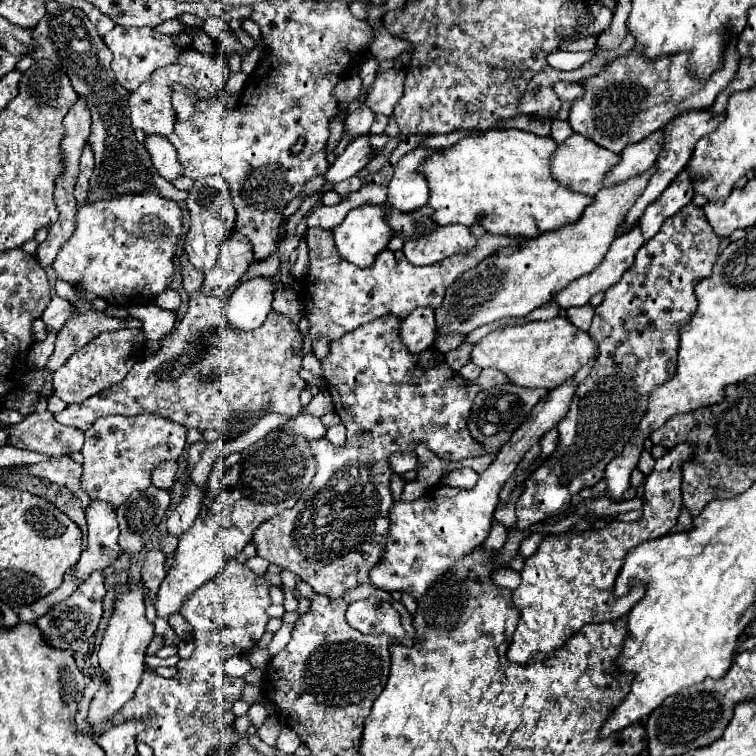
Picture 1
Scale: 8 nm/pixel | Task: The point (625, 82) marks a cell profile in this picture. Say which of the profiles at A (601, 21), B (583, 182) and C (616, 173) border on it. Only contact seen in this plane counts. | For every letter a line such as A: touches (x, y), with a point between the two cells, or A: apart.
A: apart
B: touches (596, 143)
C: touches (642, 140)

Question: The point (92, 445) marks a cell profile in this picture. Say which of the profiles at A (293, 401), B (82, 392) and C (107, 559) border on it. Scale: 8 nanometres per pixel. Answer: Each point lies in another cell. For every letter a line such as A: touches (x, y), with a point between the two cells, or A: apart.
A: touches (139, 414)
B: apart
C: touches (105, 502)

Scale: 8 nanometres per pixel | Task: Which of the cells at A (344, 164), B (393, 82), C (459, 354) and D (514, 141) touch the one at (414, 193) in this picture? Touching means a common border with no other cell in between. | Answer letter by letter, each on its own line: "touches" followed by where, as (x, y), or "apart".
A: apart
B: apart
C: apart
D: touches (425, 177)

